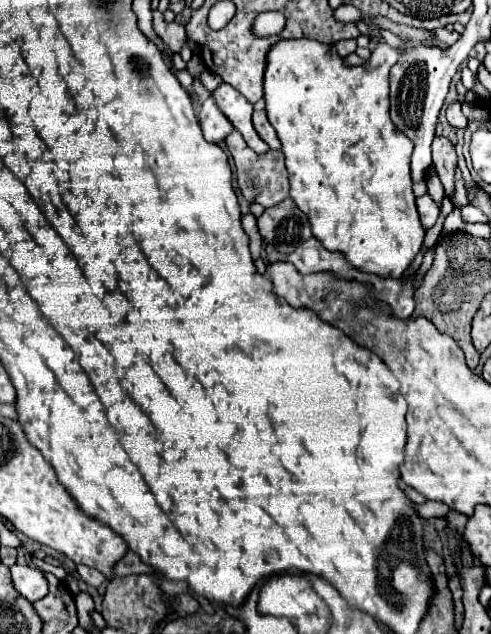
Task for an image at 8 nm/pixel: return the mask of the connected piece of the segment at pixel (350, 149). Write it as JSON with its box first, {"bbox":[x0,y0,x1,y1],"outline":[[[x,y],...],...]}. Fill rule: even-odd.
{"bbox":[264,39,422,277],"outline":[[[292,39],[292,41],[280,41],[276,43],[270,53],[268,53],[268,65],[264,73],[264,99],[266,99],[266,111],[272,127],[276,129],[280,143],[282,143],[282,153],[286,157],[286,169],[290,175],[290,197],[298,205],[298,209],[308,217],[312,225],[312,235],[328,249],[328,251],[338,251],[342,253],[348,263],[354,263],[354,269],[382,275],[382,277],[400,277],[414,259],[414,255],[422,247],[422,235],[418,231],[412,231],[406,235],[406,199],[414,199],[412,193],[412,177],[410,177],[410,155],[412,155],[412,141],[398,133],[390,113],[388,113],[388,73],[390,67],[398,61],[398,51],[392,49],[386,43],[378,43],[378,47],[372,51],[372,57],[358,67],[346,67],[342,57],[336,53],[334,47],[316,43],[312,39]]]}

